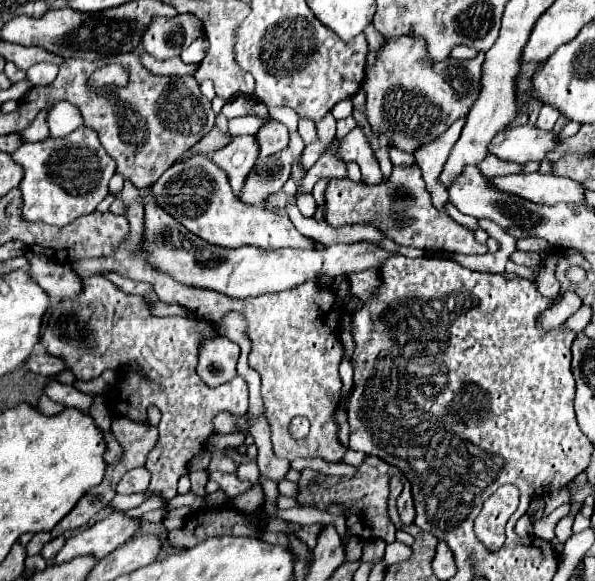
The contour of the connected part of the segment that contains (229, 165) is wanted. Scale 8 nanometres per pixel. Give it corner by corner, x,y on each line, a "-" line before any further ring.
234,136
234,140
216,150
212,156
212,162
226,172
230,186
234,190
234,194
240,192
246,174
250,172
250,168
254,166
258,158
258,142
254,136

